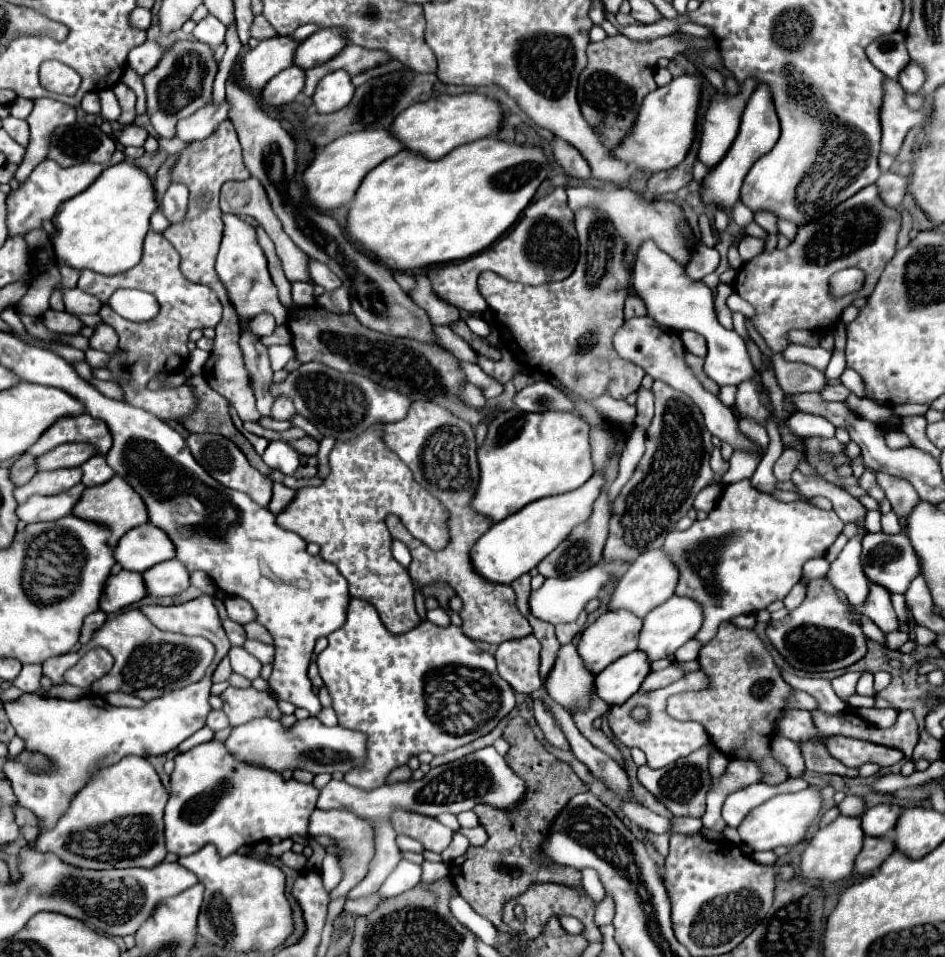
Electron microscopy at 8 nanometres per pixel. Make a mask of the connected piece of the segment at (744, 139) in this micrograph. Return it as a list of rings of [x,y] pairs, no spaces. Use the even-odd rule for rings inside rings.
[[[757,85],[757,89],[753,91],[751,99],[745,105],[741,125],[739,125],[739,133],[737,133],[735,141],[731,143],[725,157],[715,167],[711,167],[705,175],[705,179],[699,183],[701,201],[705,205],[713,205],[717,209],[723,209],[723,211],[731,213],[733,205],[739,201],[739,189],[741,189],[741,183],[743,183],[747,171],[751,169],[751,165],[761,155],[765,155],[775,145],[775,141],[779,139],[779,133],[781,133],[779,131],[779,119],[775,115],[773,103],[771,103],[769,89],[767,89],[767,85]]]

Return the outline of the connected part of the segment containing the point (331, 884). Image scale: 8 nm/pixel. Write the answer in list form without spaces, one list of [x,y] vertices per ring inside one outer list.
[[[327,853],[323,859],[323,867],[321,867],[321,879],[323,879],[323,887],[327,891],[335,889],[335,885],[341,881],[341,869],[337,865],[337,857],[333,853]]]

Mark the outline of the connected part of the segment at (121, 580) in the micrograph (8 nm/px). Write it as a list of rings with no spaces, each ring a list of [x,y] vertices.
[[[119,571],[117,575],[107,577],[103,597],[99,599],[99,603],[101,603],[99,609],[105,611],[107,615],[111,615],[111,613],[117,613],[117,611],[137,603],[145,595],[147,595],[147,591],[143,585],[143,577],[139,573]]]

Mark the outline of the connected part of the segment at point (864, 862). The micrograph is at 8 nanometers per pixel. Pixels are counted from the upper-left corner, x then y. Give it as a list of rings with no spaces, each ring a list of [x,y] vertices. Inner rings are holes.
[[[865,837],[863,849],[855,859],[855,875],[871,875],[893,853],[893,843],[887,837]]]

